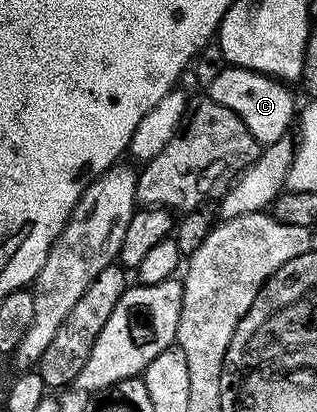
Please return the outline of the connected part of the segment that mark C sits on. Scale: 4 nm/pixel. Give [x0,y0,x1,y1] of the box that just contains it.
[208,65,296,147]

